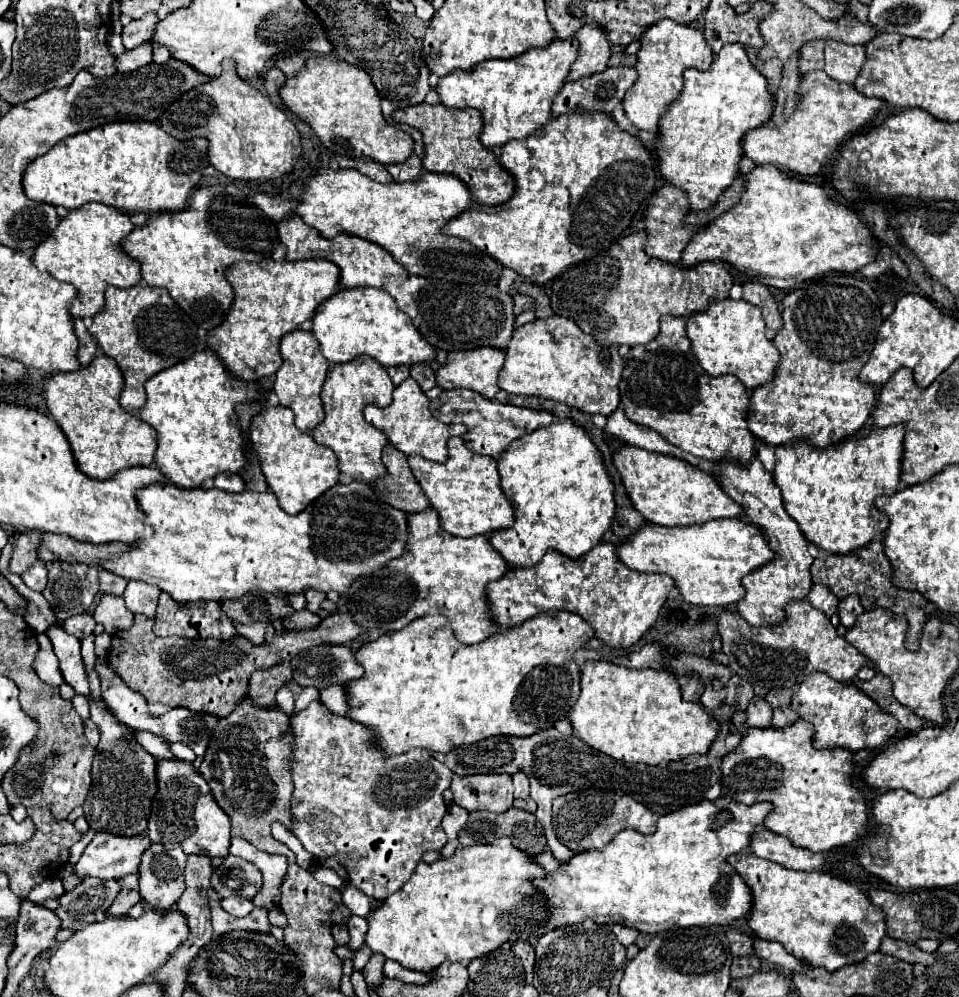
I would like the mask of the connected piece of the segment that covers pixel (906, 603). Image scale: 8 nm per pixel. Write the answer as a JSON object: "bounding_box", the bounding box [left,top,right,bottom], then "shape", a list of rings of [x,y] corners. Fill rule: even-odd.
{"bounding_box":[810,541,928,651],"shape":[[[872,541],[850,555],[830,555],[828,551],[820,551],[820,555],[814,559],[810,571],[812,571],[812,583],[826,585],[838,599],[852,595],[852,593],[858,595],[864,611],[884,607],[892,613],[906,615],[906,619],[908,619],[906,647],[910,651],[918,651],[922,627],[926,623],[926,603],[928,601],[924,597],[920,597],[920,593],[916,593],[916,591],[896,589],[892,585],[892,567],[890,567],[888,557],[884,555],[884,545],[880,541]]]}

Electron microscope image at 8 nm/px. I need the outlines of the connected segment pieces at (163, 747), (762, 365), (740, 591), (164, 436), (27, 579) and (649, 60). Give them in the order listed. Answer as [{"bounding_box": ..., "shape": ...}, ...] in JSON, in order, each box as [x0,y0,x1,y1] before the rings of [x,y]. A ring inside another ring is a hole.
[{"bounding_box":[136,733,178,759],"shape":[[[136,733],[136,739],[140,739],[144,743],[144,749],[148,749],[148,753],[152,753],[156,759],[178,759],[170,751],[170,745],[154,733]]]},{"bounding_box":[686,299,780,389],"shape":[[[742,299],[716,301],[708,311],[690,315],[686,331],[692,341],[692,353],[696,353],[696,359],[706,369],[706,373],[714,377],[720,373],[736,375],[746,389],[756,389],[774,379],[774,371],[780,361],[778,349],[766,337],[766,323],[760,309],[756,309],[754,305]]]},{"bounding_box":[616,519,774,607],"shape":[[[714,519],[686,527],[660,527],[648,523],[624,539],[616,549],[620,563],[634,571],[670,575],[686,603],[720,607],[738,603],[744,597],[744,587],[740,585],[742,577],[774,557],[764,533],[760,533],[756,525],[746,525],[740,519]]]},{"bounding_box":[138,351,266,489],"shape":[[[198,351],[188,361],[182,361],[150,377],[144,383],[144,389],[146,389],[148,401],[138,411],[138,417],[140,421],[148,423],[156,431],[158,449],[156,449],[154,465],[172,485],[182,489],[196,489],[202,485],[204,479],[216,477],[220,473],[238,473],[244,467],[246,441],[242,439],[242,433],[234,415],[234,407],[240,401],[254,401],[254,399],[266,397],[266,393],[260,393],[260,385],[246,383],[228,375],[224,365],[212,351]]]},{"bounding_box":[20,561,48,591],"shape":[[[36,561],[36,563],[34,563],[28,571],[24,571],[20,577],[22,577],[22,581],[24,581],[30,589],[42,591],[44,585],[46,585],[46,575],[48,575],[48,571],[46,571],[44,563],[42,563],[42,561]]]},{"bounding_box":[622,19,714,133],"shape":[[[662,19],[642,33],[640,49],[636,57],[638,61],[634,69],[638,73],[638,79],[624,95],[624,101],[622,101],[624,111],[634,127],[656,133],[660,117],[664,115],[668,105],[674,101],[674,97],[678,97],[682,91],[684,69],[692,67],[698,71],[706,71],[714,59],[714,53],[700,31],[688,25],[680,25],[672,19]]]}]

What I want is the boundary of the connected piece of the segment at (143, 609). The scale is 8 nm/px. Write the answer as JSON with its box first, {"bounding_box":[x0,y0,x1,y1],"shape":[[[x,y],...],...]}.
{"bounding_box":[122,581,160,619],"shape":[[[130,581],[122,597],[126,601],[126,607],[132,613],[142,613],[152,619],[156,615],[158,595],[160,595],[160,589],[156,589],[154,585],[148,585],[142,581]]]}

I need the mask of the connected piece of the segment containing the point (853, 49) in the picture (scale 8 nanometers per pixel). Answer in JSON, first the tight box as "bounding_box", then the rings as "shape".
{"bounding_box":[824,41,864,83],"shape":[[[826,41],[824,47],[824,71],[838,83],[854,83],[856,75],[864,65],[864,47],[862,45],[846,45],[838,41]]]}

